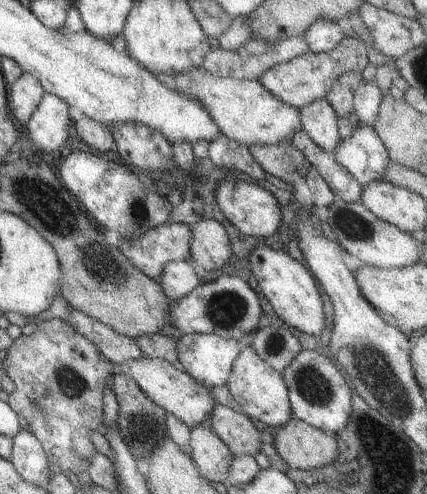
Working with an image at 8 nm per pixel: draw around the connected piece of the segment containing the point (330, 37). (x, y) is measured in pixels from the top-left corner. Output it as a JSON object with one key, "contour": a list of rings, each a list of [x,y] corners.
{"contour":[[[320,20],[312,24],[303,35],[310,53],[326,53],[334,48],[339,41],[347,35],[347,28],[344,24]]]}

